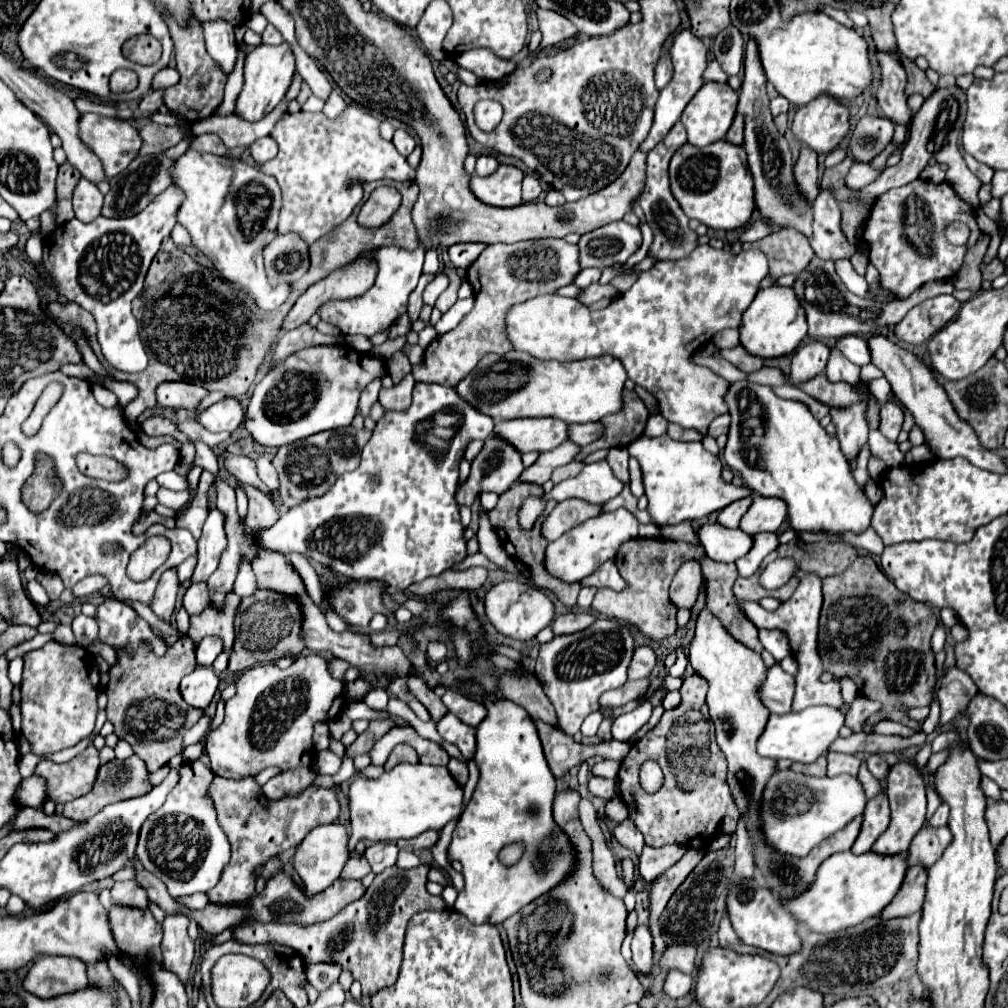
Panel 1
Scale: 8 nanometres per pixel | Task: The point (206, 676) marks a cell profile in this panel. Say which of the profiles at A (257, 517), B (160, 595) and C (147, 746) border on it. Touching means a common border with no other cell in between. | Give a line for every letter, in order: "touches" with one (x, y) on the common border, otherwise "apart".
A: apart
B: apart
C: touches (181, 694)

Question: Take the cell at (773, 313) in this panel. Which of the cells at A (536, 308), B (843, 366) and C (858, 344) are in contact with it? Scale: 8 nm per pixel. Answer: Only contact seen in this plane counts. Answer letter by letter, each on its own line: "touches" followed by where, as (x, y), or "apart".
A: touches (747, 308)
B: apart
C: apart

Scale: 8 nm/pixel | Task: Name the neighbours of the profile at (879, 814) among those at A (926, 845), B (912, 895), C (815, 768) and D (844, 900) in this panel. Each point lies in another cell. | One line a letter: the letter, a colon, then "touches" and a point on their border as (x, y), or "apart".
A: apart
B: apart
C: apart
D: touches (860, 853)

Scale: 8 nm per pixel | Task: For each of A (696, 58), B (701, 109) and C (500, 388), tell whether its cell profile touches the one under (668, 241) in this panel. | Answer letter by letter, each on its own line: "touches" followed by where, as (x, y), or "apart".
A: touches (663, 137)
B: touches (685, 130)
C: apart

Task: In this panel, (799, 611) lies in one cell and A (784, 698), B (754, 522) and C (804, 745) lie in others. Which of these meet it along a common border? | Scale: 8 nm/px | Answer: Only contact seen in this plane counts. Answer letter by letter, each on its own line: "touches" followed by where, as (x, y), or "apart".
A: touches (794, 694)
B: apart
C: touches (813, 706)

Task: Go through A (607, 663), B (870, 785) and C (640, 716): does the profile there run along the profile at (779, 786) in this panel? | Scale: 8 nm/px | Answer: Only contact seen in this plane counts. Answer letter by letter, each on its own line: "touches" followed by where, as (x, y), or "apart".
A: apart
B: touches (861, 787)
C: apart

